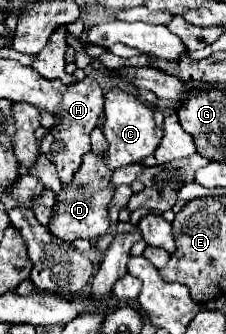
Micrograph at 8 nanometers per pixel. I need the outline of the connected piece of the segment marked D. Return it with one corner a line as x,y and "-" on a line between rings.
97,126
91,132
91,146
93,146
93,150
83,156
83,164
75,172
73,180
69,184
63,184
61,192
57,196
55,214
49,222
49,232
51,232
51,236
55,236
59,240
77,240
77,238
95,240
95,238
103,236
111,226
107,208
115,194
115,186
111,184
113,170
107,168
107,164
105,164
107,140
101,132
101,126

